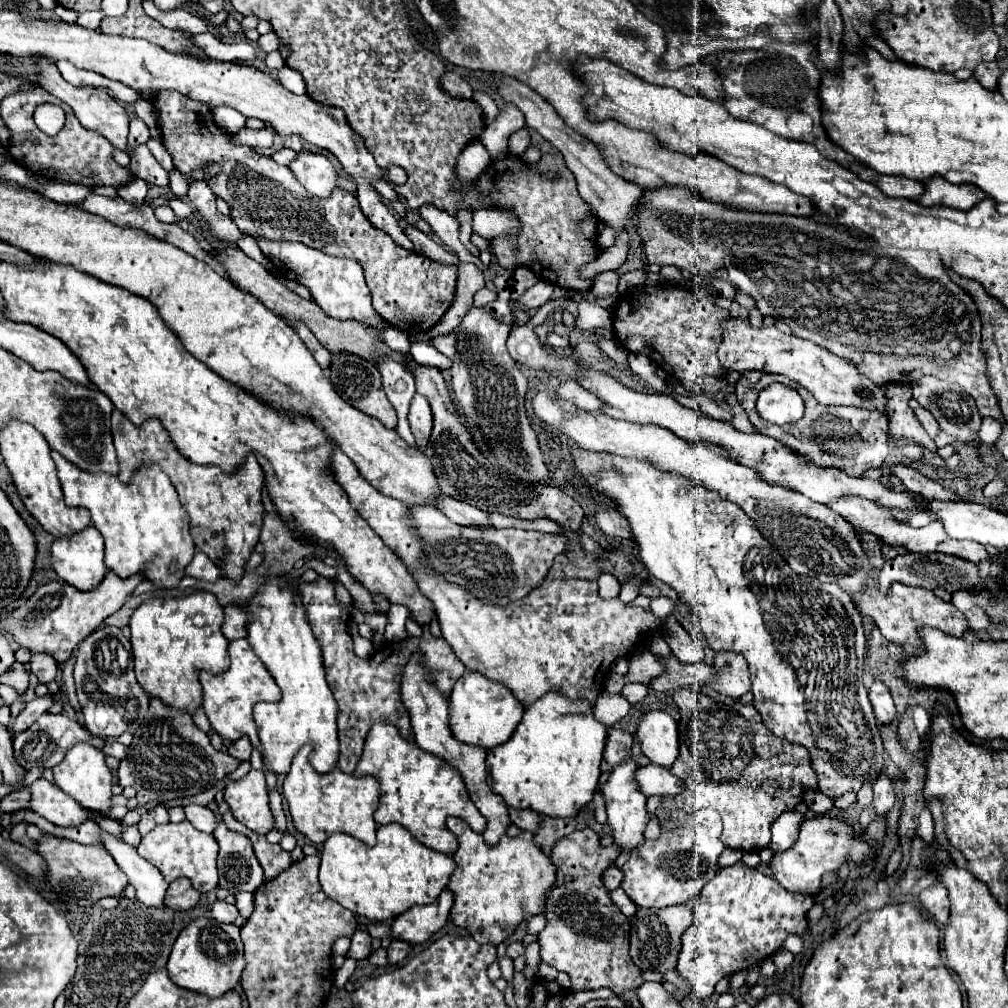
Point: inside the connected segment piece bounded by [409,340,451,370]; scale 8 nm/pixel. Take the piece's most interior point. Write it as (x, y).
(423, 353)

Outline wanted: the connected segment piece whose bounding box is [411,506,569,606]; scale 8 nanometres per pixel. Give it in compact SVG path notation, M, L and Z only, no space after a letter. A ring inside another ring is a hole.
M411 506L411 512L417 532L427 540L427 548L431 546L431 560L437 572L447 580L465 586L483 602L495 606L505 606L527 596L531 588L545 578L553 558L567 552L569 546L569 538L563 534L495 526L465 528L461 524L453 524L433 506Z

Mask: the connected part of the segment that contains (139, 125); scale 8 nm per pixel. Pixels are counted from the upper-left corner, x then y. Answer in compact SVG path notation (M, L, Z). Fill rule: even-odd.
M133 118L131 120L131 130L129 130L129 144L131 146L137 146L137 144L147 142L149 138L151 138L149 126L141 118Z

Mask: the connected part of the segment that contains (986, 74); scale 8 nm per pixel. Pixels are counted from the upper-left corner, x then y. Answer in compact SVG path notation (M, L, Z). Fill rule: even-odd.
M981 64L981 68L975 70L975 78L987 90L997 90L999 76L1001 76L1001 68L997 64Z

